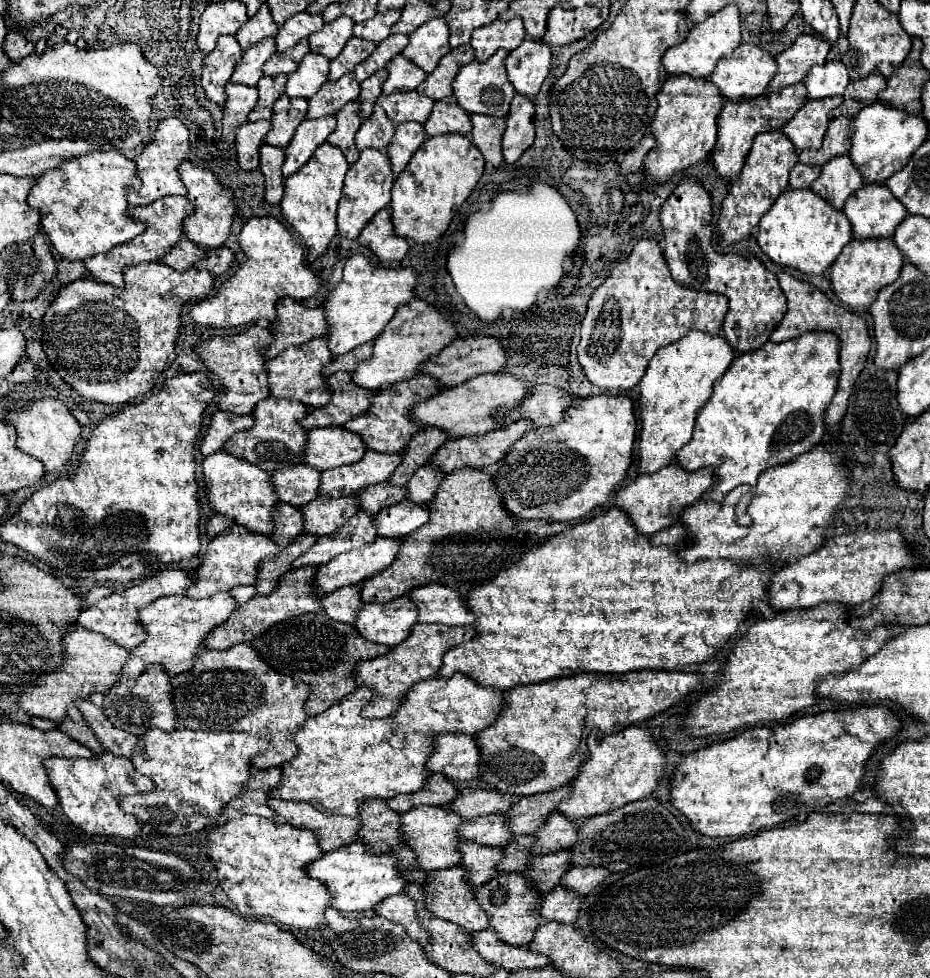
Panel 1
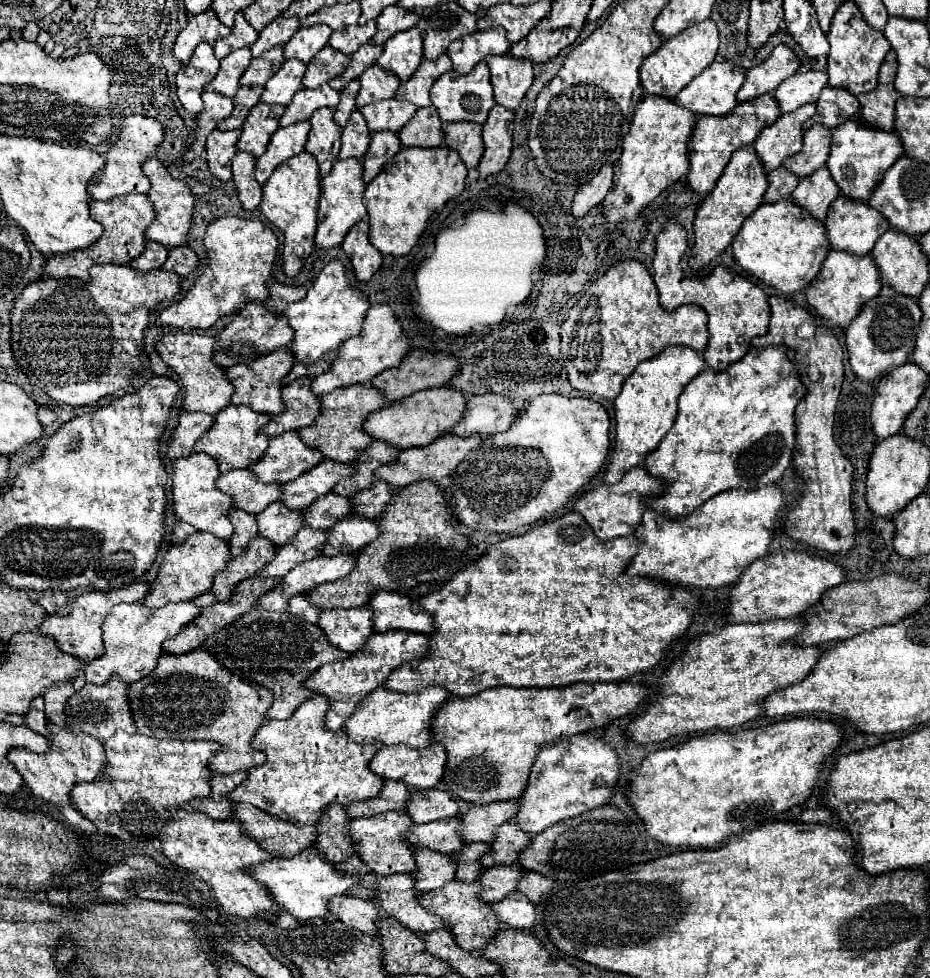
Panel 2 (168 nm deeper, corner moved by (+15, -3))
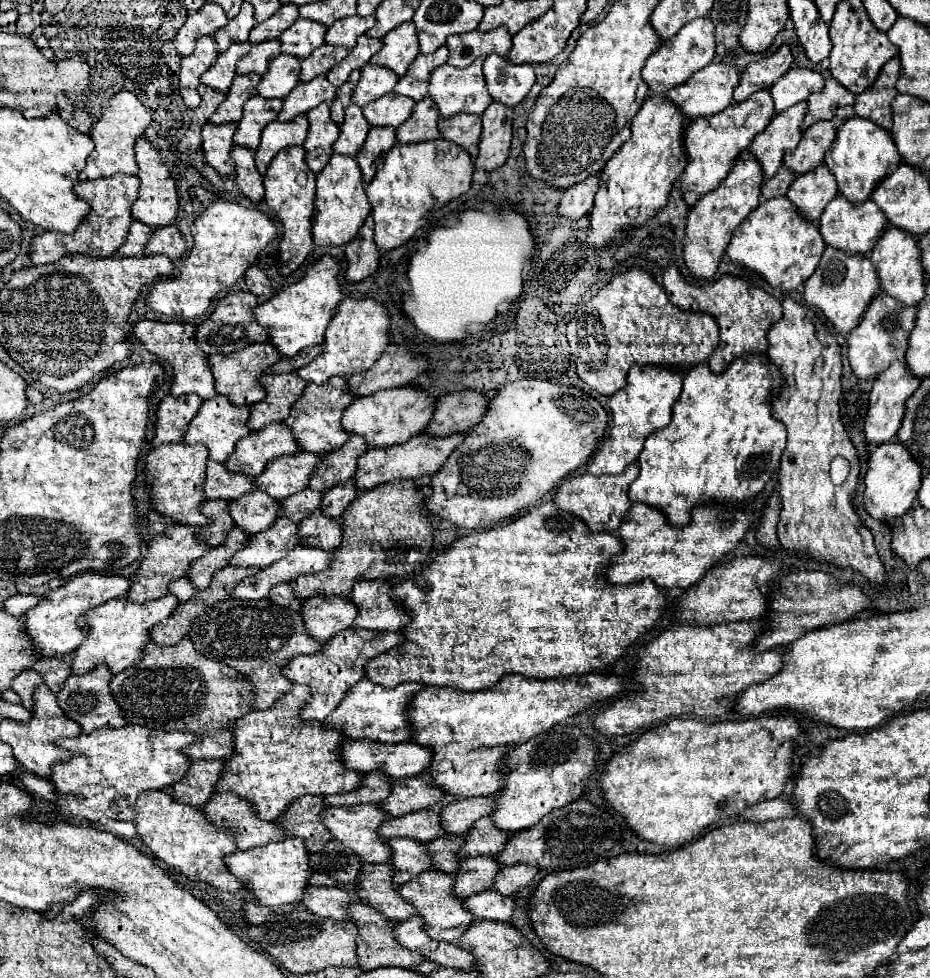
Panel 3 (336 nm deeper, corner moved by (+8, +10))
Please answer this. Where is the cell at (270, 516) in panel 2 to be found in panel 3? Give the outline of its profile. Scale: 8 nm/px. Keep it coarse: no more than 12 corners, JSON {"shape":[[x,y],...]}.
{"shape":[[255,490],[229,502],[235,526],[257,534],[279,514],[277,500]]}

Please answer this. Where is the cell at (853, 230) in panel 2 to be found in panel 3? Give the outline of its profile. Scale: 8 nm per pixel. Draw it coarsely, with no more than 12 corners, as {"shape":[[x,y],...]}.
{"shape":[[841,194],[825,206],[825,244],[851,256],[869,254],[887,218],[873,200]]}

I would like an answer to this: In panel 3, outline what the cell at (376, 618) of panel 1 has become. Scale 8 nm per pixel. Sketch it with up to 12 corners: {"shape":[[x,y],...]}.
{"shape":[[311,596],[301,602],[307,634],[321,642],[349,628],[351,600]]}

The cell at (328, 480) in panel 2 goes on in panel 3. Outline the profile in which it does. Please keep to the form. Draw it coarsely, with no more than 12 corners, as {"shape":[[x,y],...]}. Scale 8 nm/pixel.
{"shape":[[319,454],[279,456],[255,478],[275,500],[307,488]]}

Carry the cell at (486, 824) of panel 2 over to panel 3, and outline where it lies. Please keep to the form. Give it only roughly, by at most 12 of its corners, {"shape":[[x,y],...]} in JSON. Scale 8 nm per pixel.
{"shape":[[461,798],[443,806],[447,834],[461,836],[491,814],[495,798]]}

